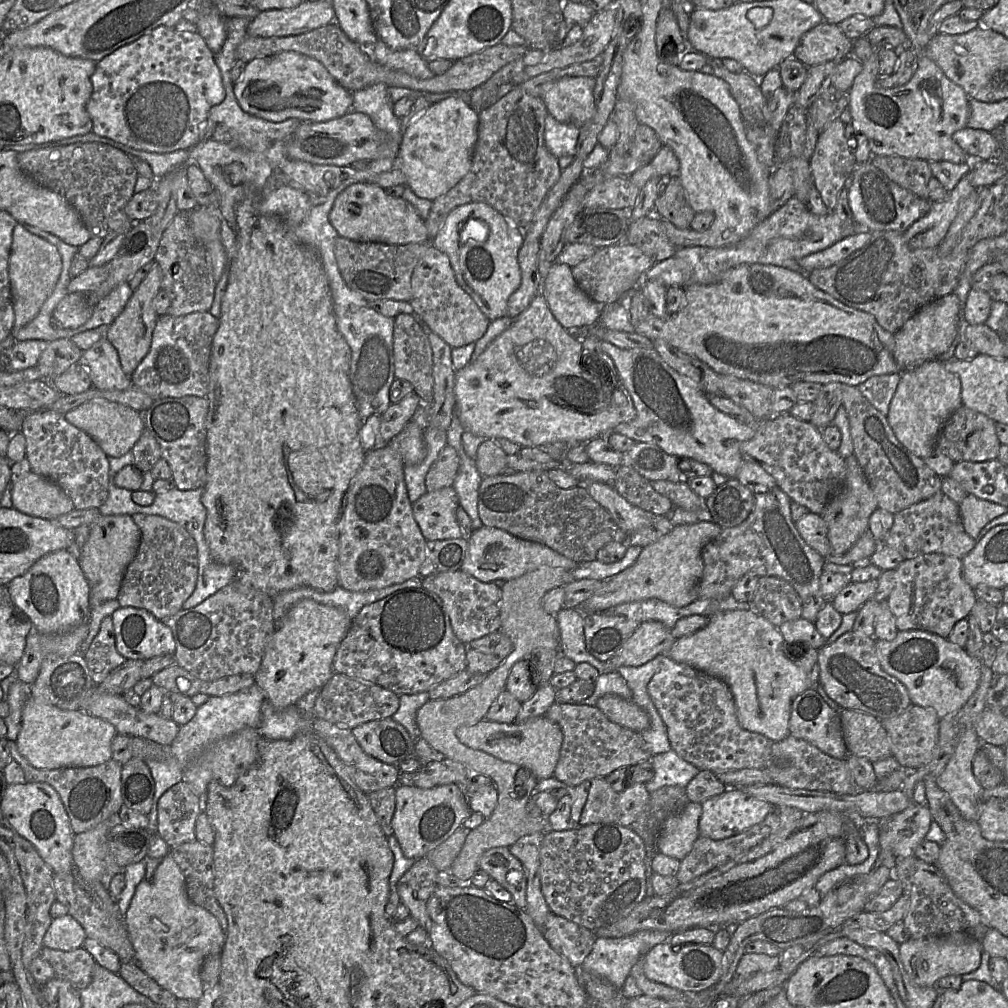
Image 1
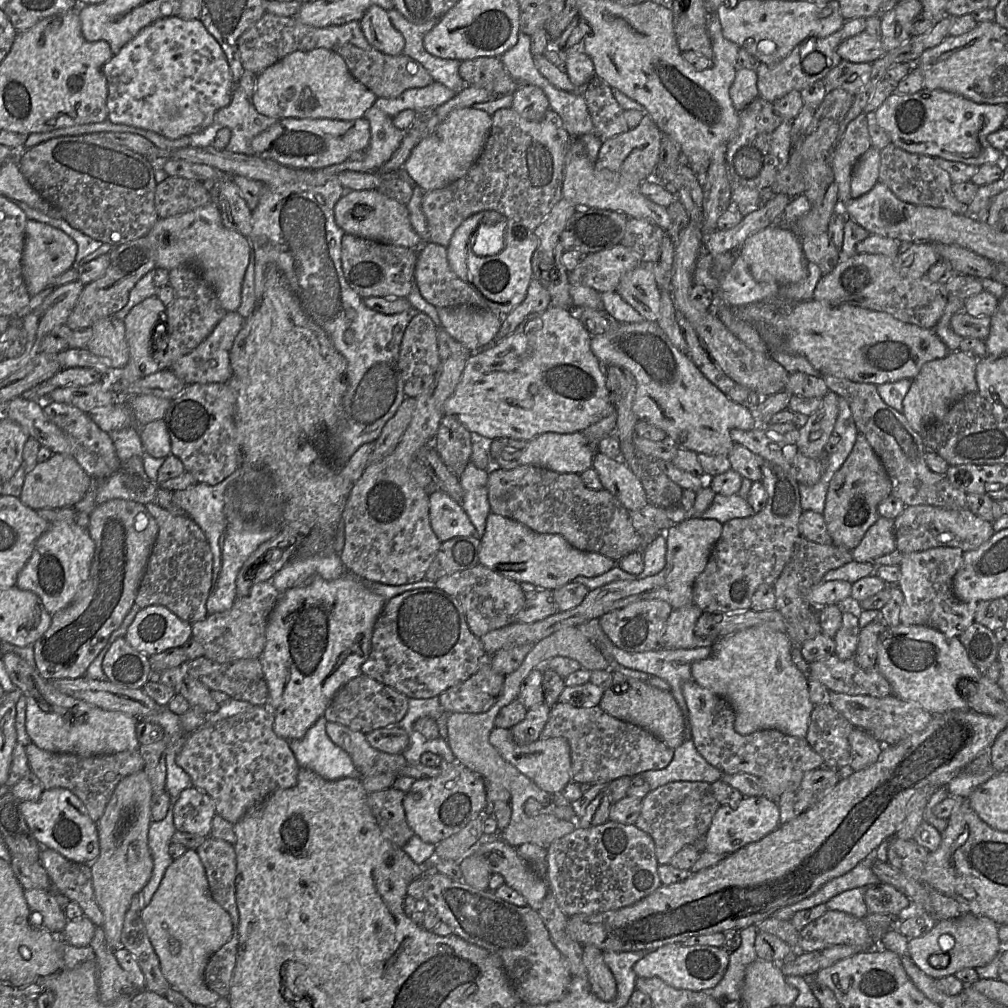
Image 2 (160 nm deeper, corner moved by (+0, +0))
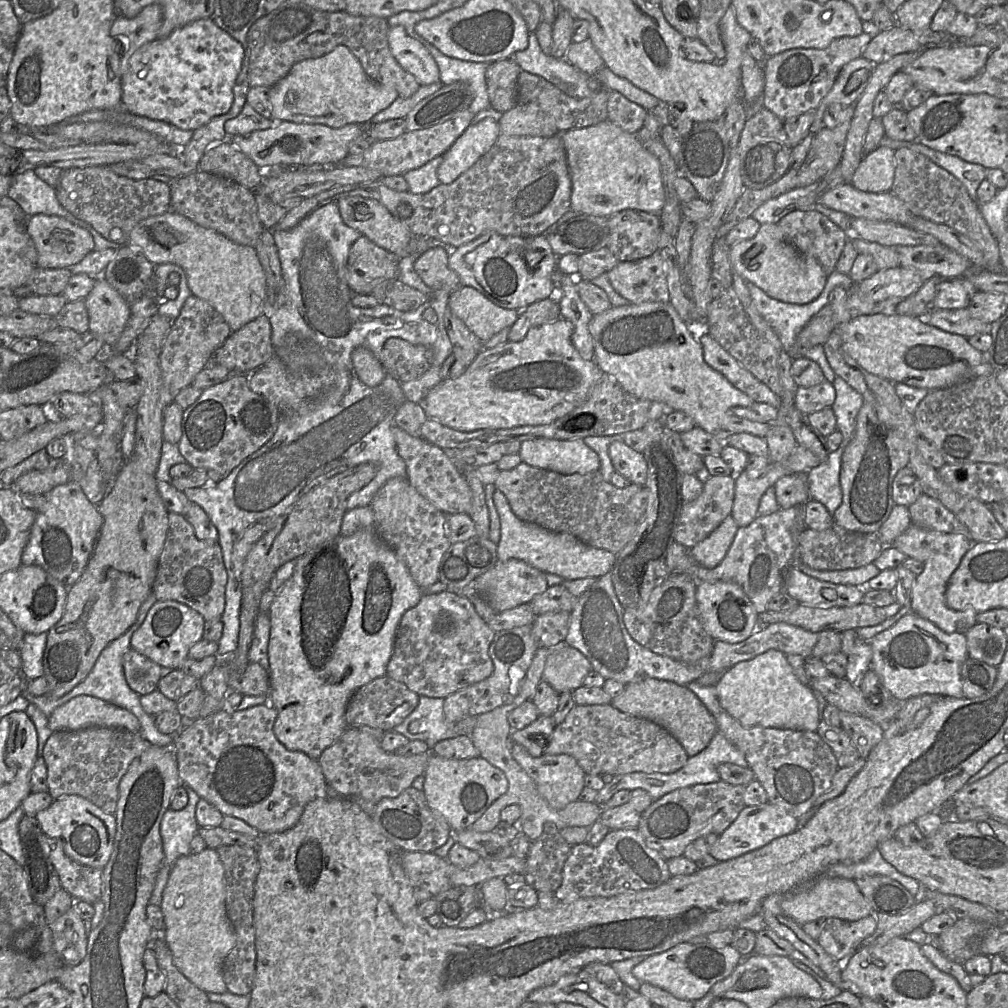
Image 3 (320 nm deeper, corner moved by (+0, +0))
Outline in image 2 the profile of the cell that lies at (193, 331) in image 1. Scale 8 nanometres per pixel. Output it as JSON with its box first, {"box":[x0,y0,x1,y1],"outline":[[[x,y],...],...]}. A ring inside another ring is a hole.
{"box":[172,312,245,385],"outline":[[[226,312],[212,333],[194,350],[182,356],[173,363],[172,371],[179,379],[187,385],[190,384],[227,384],[232,375],[230,365],[230,350],[234,340],[242,329],[245,318],[237,312]]]}

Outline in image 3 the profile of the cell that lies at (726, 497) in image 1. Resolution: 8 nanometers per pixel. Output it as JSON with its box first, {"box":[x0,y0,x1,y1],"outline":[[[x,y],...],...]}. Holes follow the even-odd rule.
{"box":[773,472,809,508],"outline":[[[806,472],[784,476],[773,486],[780,508],[805,504],[809,500],[809,485]]]}

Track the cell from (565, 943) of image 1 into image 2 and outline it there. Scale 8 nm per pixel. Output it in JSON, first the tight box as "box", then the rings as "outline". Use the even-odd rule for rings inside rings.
{"box":[583,945,617,1001],"outline":[[[593,945],[583,946],[583,962],[592,992],[603,1001],[612,1001],[617,995],[615,978],[603,960],[603,952]]]}

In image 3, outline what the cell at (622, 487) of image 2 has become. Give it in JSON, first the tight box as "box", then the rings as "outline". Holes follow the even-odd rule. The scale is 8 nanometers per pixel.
{"box":[608,438,647,487],"outline":[[[616,438],[610,444],[608,454],[615,472],[625,477],[630,484],[645,487],[647,462],[641,452],[635,451],[620,438]]]}

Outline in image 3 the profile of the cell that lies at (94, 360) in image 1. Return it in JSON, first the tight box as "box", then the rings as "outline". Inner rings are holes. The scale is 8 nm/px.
{"box":[85,277,130,350],"outline":[[[102,277],[85,298],[89,314],[89,331],[103,339],[107,350],[118,341],[130,318],[130,305]]]}

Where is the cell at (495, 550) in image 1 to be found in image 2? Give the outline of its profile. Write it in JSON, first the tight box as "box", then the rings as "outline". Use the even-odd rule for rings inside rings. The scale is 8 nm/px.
{"box":[479,512,617,590],"outline":[[[493,512],[487,517],[485,533],[480,539],[479,563],[521,584],[531,584],[539,589],[549,590],[557,589],[573,581],[577,576],[594,577],[604,574],[617,565],[615,560],[601,554],[574,548],[558,534],[537,533],[522,523]]]}

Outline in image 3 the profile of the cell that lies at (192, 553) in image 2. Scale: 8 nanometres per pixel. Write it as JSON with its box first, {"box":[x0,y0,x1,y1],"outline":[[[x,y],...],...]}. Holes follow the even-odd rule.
{"box":[152,512,227,621],"outline":[[[169,512],[169,528],[159,557],[152,592],[157,601],[175,600],[199,612],[206,621],[220,619],[225,609],[227,571],[218,542],[200,540],[181,514]]]}

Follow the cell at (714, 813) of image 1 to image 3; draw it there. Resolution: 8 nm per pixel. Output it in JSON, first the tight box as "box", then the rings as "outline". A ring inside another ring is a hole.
{"box":[710,802,798,862],"outline":[[[770,802],[755,806],[745,806],[731,825],[718,836],[718,839],[710,849],[710,854],[718,862],[727,861],[761,848],[776,838],[792,833],[798,829],[797,826],[797,818]]]}

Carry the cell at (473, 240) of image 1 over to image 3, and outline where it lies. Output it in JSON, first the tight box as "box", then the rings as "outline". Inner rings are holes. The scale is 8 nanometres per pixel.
{"box":[448,232,558,311],"outline":[[[488,232],[475,240],[450,250],[448,265],[460,278],[462,286],[472,287],[486,296],[497,306],[521,311],[529,305],[546,298],[555,298],[555,272],[558,257],[554,254],[545,235],[536,237],[503,236]],[[526,251],[541,252],[538,263],[529,268],[524,254]]]}

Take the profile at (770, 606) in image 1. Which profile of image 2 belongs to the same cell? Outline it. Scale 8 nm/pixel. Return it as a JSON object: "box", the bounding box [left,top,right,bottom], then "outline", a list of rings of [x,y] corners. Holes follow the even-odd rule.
{"box":[773,536,853,646],"outline":[[[801,536],[794,545],[793,554],[781,574],[773,584],[776,604],[775,610],[779,611],[786,620],[786,634],[794,645],[800,646],[805,641],[813,639],[822,633],[817,617],[817,610],[807,601],[807,593],[812,586],[822,582],[823,576],[830,570],[839,568],[853,561],[850,550],[834,544],[823,545],[807,540]]]}

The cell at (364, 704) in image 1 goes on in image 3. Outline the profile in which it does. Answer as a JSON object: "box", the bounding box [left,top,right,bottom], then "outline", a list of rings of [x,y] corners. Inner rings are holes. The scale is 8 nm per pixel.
{"box":[345,675,418,732],"outline":[[[385,675],[356,690],[347,704],[345,720],[348,726],[368,726],[386,732],[402,723],[414,711],[418,702],[418,694]]]}

